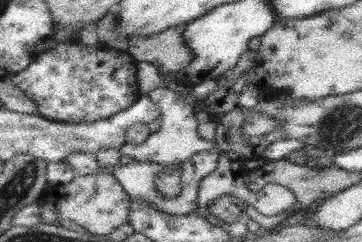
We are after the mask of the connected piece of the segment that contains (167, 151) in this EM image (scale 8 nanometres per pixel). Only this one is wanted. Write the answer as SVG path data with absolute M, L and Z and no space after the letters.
M158 87L148 93L148 96L160 107L161 115L159 119L160 127L153 132L149 140L139 143L139 145L127 143L121 148L124 157L129 156L130 161L135 162L154 162L157 165L165 166L165 175L159 175L156 188L167 197L174 197L181 193L179 179L179 168L185 161L191 159L193 155L200 152L210 151L217 148L215 141L207 141L199 135L197 127L196 108L191 105L187 98L179 96L176 91L168 87Z

